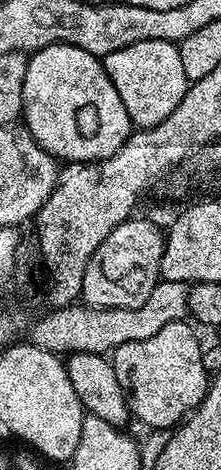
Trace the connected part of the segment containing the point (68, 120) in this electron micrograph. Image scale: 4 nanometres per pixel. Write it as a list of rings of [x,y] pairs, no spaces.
[[[71,44],[44,46],[27,59],[21,119],[47,154],[59,162],[72,164],[95,164],[97,160],[107,160],[124,146],[132,131],[128,110],[124,110],[124,102],[120,102],[120,94],[116,94],[116,86],[112,86],[101,59]]]

